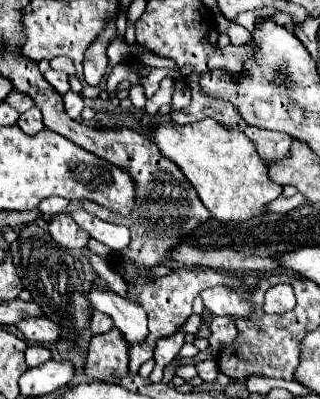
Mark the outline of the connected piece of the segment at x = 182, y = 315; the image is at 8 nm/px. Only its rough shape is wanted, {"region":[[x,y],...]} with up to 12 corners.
{"region":[[174,268],[128,288],[150,334],[130,344],[130,372],[154,358],[156,340],[178,332],[206,288],[240,280],[216,270]]}

